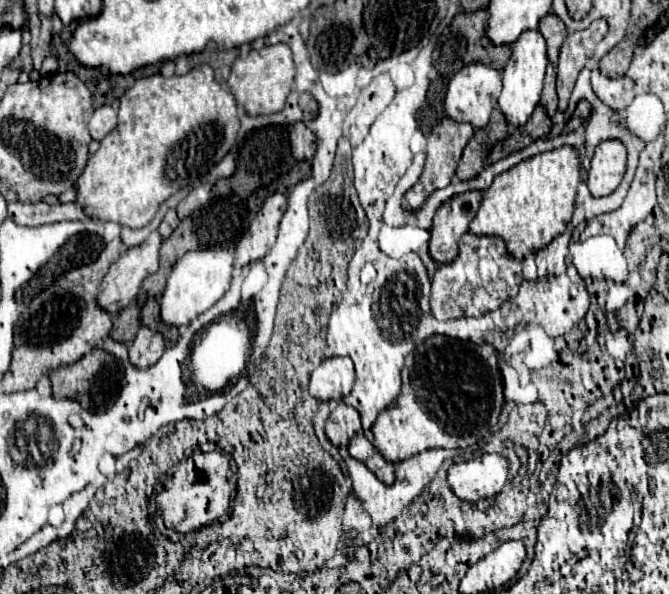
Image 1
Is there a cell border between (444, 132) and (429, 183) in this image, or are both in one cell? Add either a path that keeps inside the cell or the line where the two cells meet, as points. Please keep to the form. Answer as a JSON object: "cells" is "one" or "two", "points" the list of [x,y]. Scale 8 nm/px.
{"cells":"one","points":[[428,182]]}

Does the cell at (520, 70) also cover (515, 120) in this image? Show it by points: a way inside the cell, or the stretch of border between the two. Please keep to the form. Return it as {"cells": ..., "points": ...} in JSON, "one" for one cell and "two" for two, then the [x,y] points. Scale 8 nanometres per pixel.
{"cells":"one","points":[[518,95]]}

